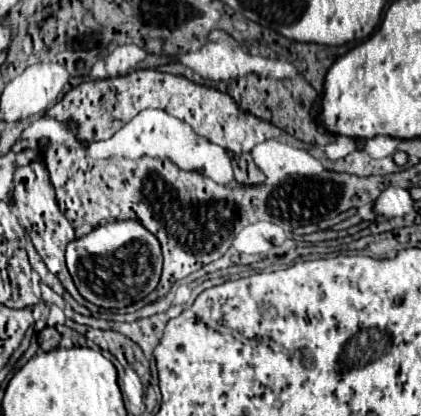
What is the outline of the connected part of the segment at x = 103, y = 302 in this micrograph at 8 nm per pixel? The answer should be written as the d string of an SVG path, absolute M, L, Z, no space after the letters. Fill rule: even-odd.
M113 221L113 223L105 223L105 225L97 225L91 233L73 239L67 245L67 269L73 277L75 287L79 289L79 293L91 301L97 307L103 309L123 309L131 303L141 301L145 295L149 295L161 277L161 247L159 241L153 233L149 233L143 225L139 225L137 221Z

